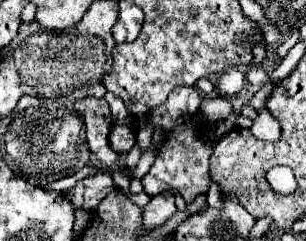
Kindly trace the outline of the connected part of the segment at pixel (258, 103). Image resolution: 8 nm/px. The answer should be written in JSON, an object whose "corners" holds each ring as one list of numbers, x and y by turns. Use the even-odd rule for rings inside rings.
{"corners":[[272,81,264,83,264,85,260,87,260,91,256,91,256,93,250,97,248,105,250,105,254,111,262,111,262,109,266,107,266,101,268,101,268,97,270,97,272,89,274,89,274,83,272,83]]}

